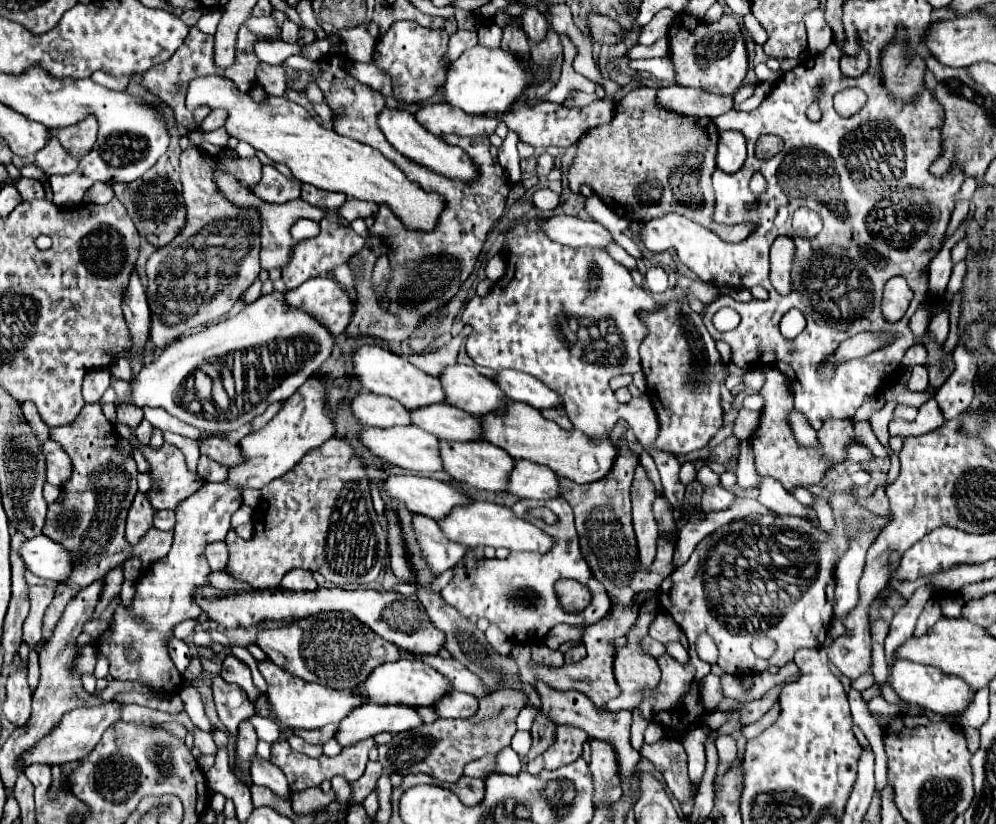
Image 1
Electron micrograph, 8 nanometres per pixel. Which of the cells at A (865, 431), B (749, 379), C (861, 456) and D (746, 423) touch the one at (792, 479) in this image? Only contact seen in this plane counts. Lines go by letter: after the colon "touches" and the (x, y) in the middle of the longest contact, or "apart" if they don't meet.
A: touches (853, 428)
B: touches (763, 378)
C: touches (845, 448)
D: touches (758, 426)

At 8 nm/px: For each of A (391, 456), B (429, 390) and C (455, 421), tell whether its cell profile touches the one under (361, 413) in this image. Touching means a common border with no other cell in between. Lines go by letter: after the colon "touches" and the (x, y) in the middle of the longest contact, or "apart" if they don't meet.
A: touches (387, 427)
B: touches (387, 396)
C: touches (409, 416)

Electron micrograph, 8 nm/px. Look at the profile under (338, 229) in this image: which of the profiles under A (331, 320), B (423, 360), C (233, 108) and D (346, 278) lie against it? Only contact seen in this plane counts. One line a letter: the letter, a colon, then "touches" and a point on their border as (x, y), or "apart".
A: touches (308, 279)
B: apart
C: touches (324, 189)
D: touches (336, 267)

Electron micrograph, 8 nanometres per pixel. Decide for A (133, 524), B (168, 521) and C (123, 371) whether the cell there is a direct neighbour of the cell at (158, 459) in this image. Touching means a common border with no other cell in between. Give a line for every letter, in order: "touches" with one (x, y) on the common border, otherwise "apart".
A: touches (150, 502)
B: touches (167, 508)
C: apart

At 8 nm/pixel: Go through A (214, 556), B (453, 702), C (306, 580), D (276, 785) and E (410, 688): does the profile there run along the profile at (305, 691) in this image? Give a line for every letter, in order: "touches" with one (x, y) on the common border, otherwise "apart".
A: apart
B: apart
C: apart
D: apart
E: touches (358, 695)

